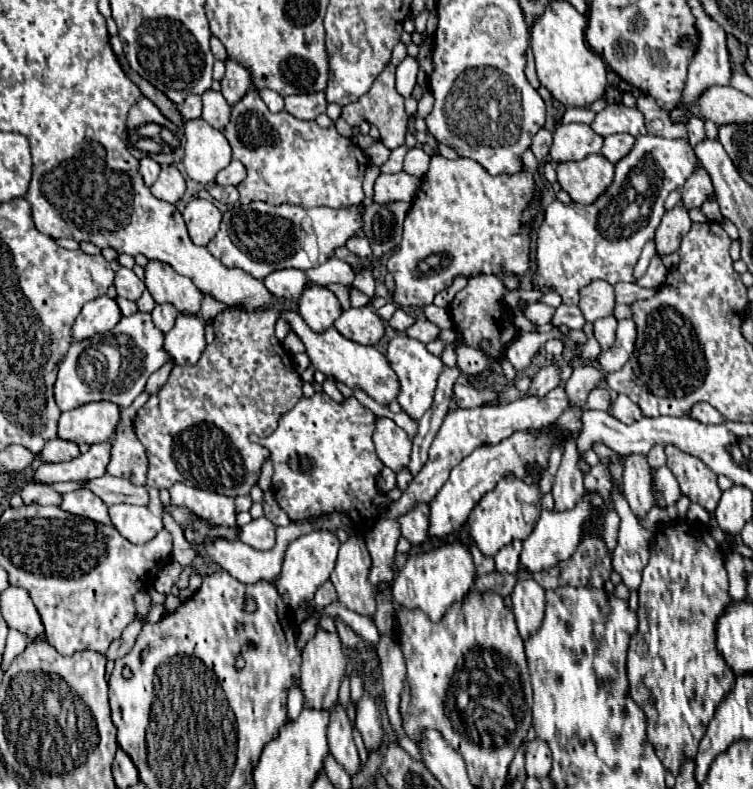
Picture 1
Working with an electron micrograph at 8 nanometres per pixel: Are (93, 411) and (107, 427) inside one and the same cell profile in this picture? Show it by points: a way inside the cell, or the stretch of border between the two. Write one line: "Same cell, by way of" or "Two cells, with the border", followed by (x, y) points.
Same cell, by way of (97, 422)

